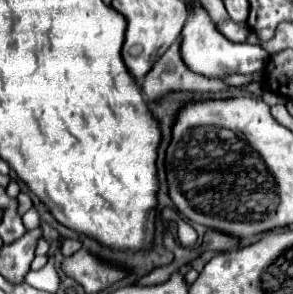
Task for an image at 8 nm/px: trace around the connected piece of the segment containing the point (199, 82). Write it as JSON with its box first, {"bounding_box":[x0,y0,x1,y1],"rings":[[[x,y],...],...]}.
{"bounding_box":[142,38,230,102],"rings":[[[180,38],[154,62],[150,72],[144,76],[142,92],[150,102],[158,102],[168,92],[206,92],[216,94],[228,90],[230,84],[222,80],[208,80],[198,74],[192,74],[180,56]]]}

